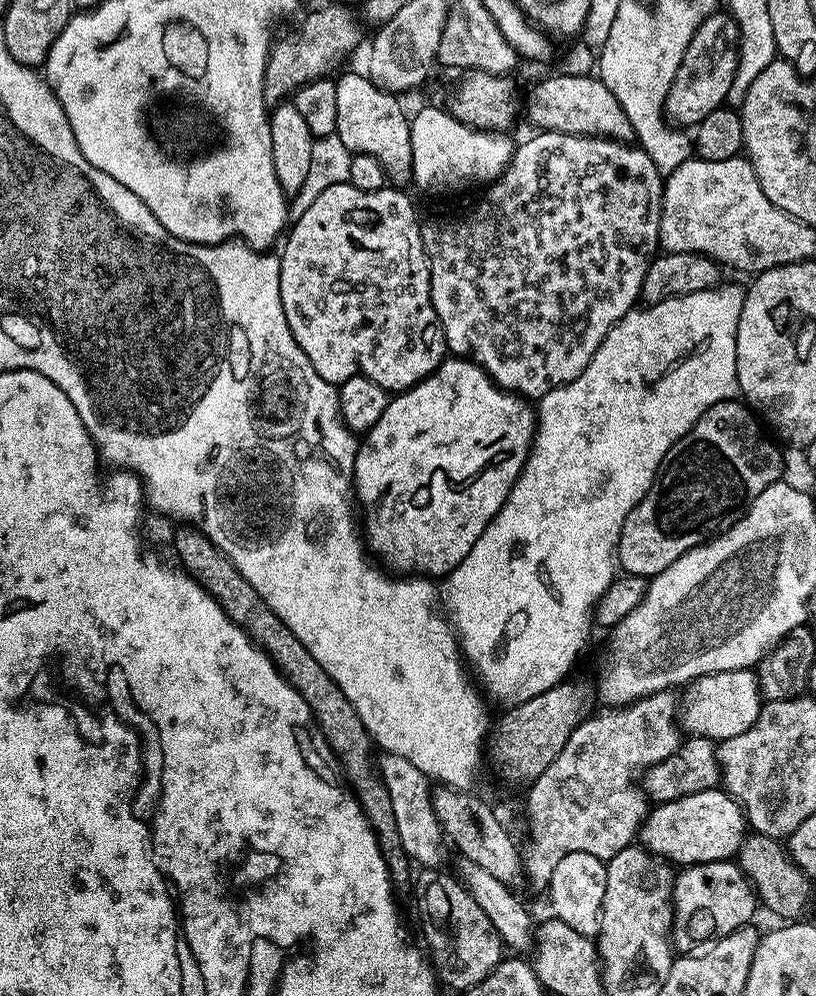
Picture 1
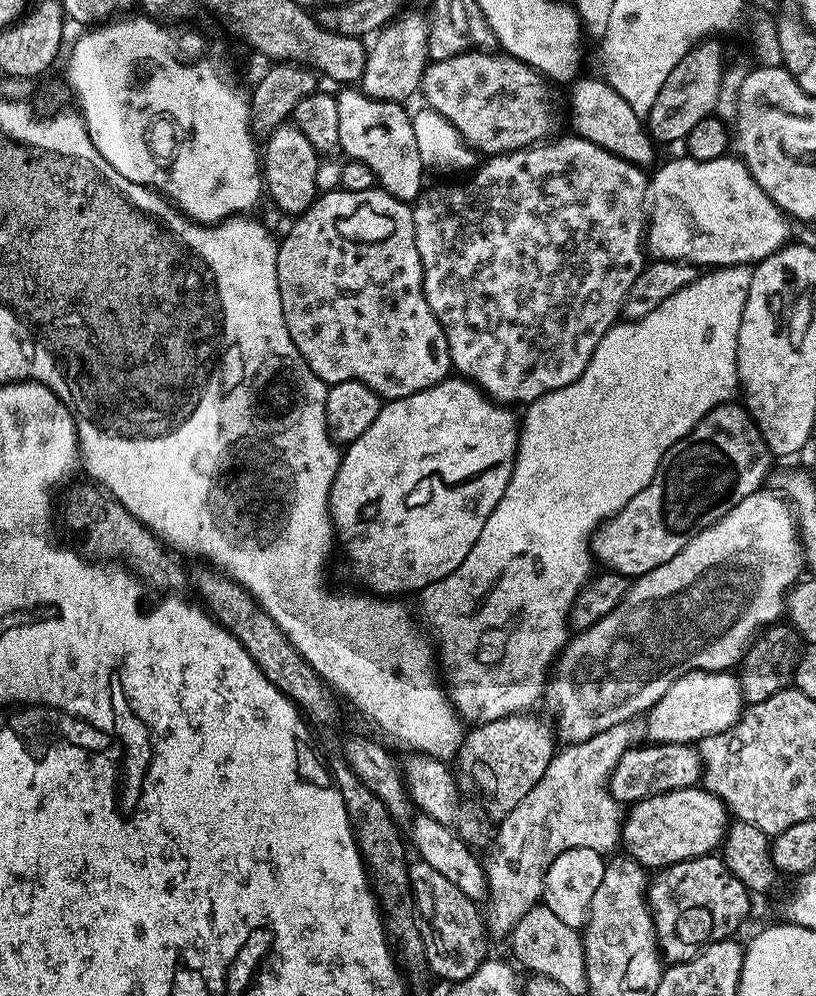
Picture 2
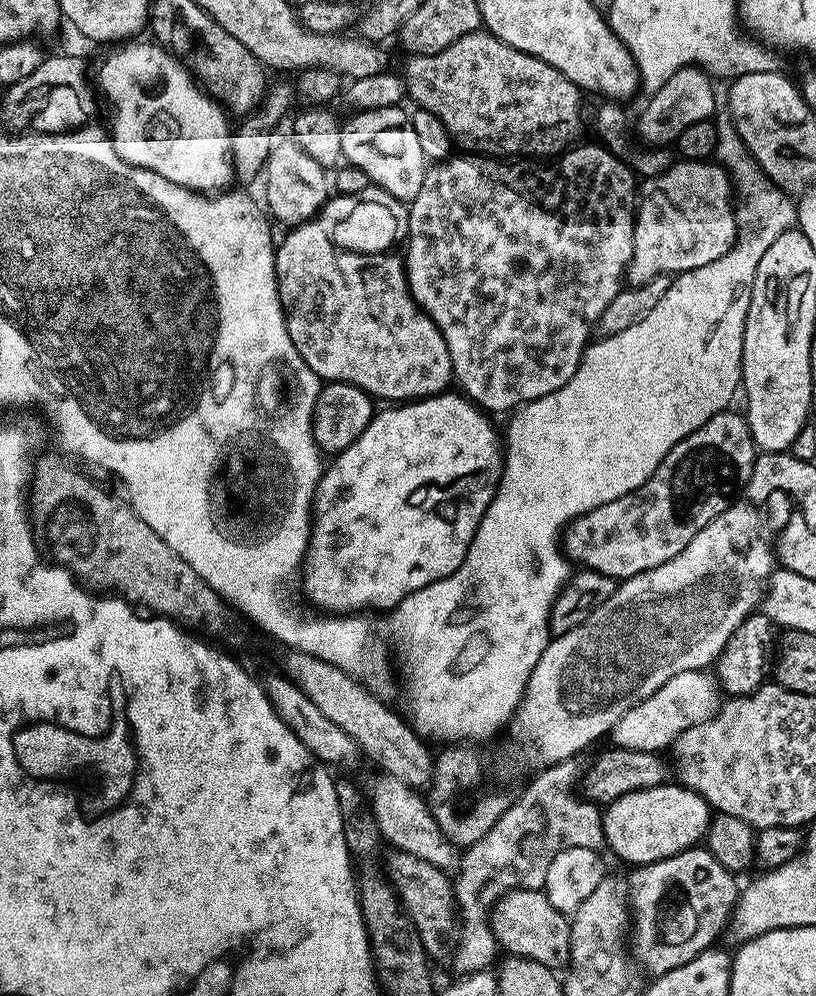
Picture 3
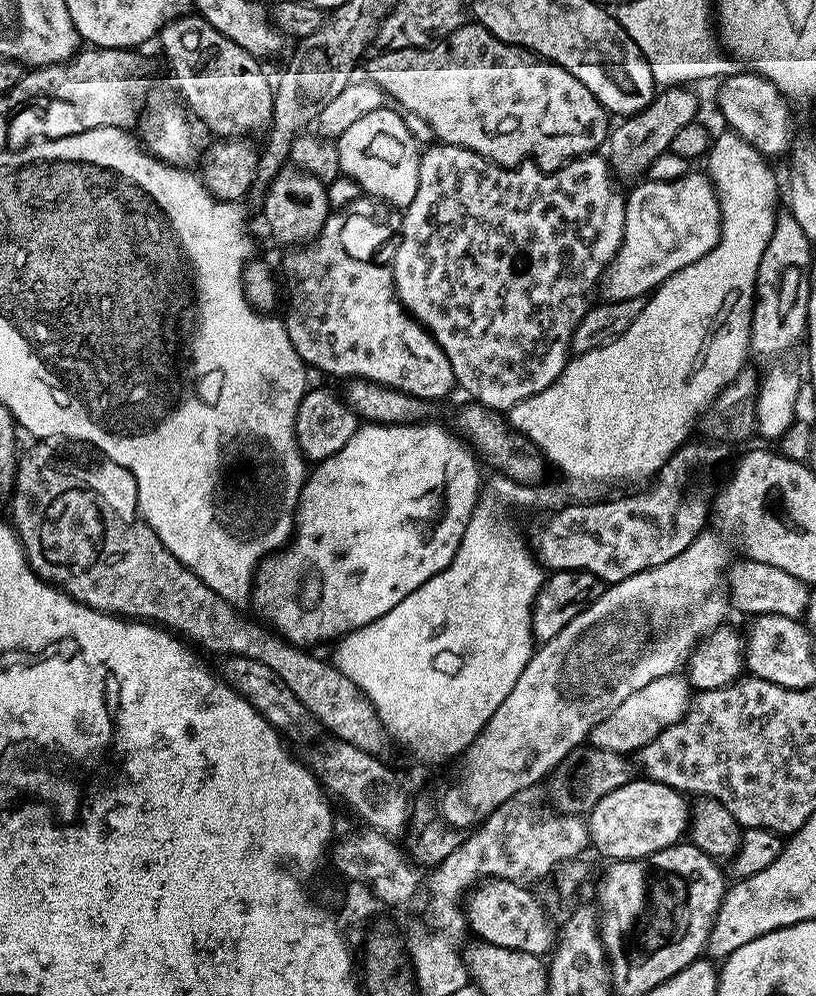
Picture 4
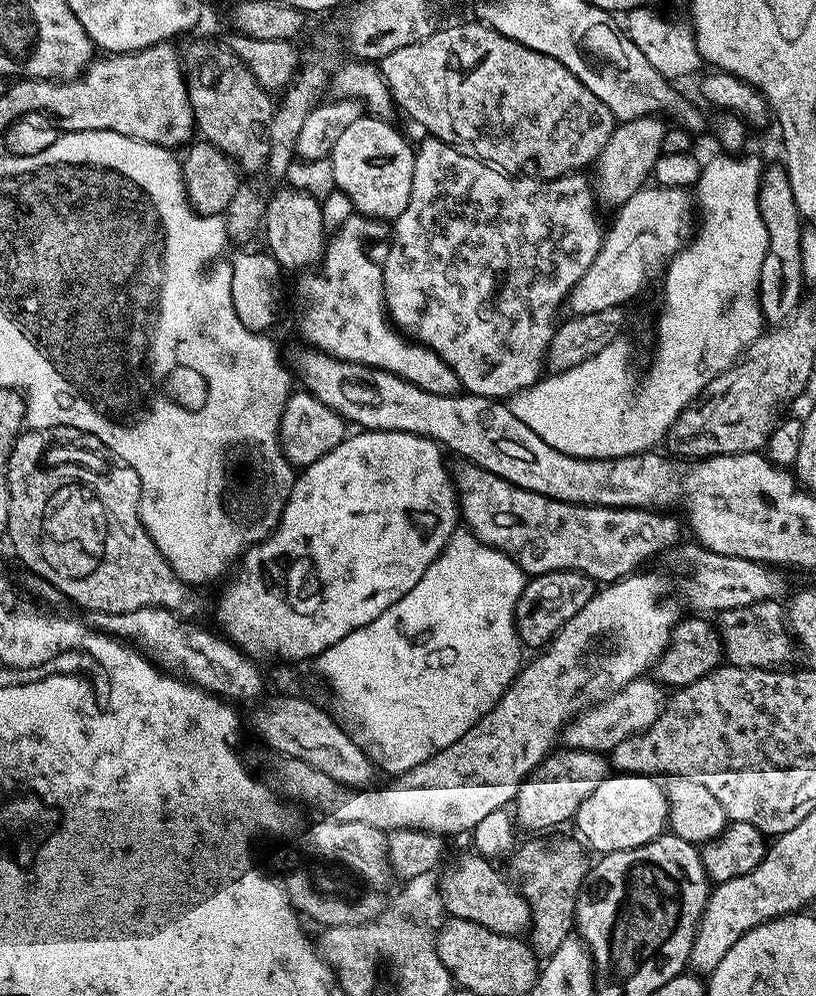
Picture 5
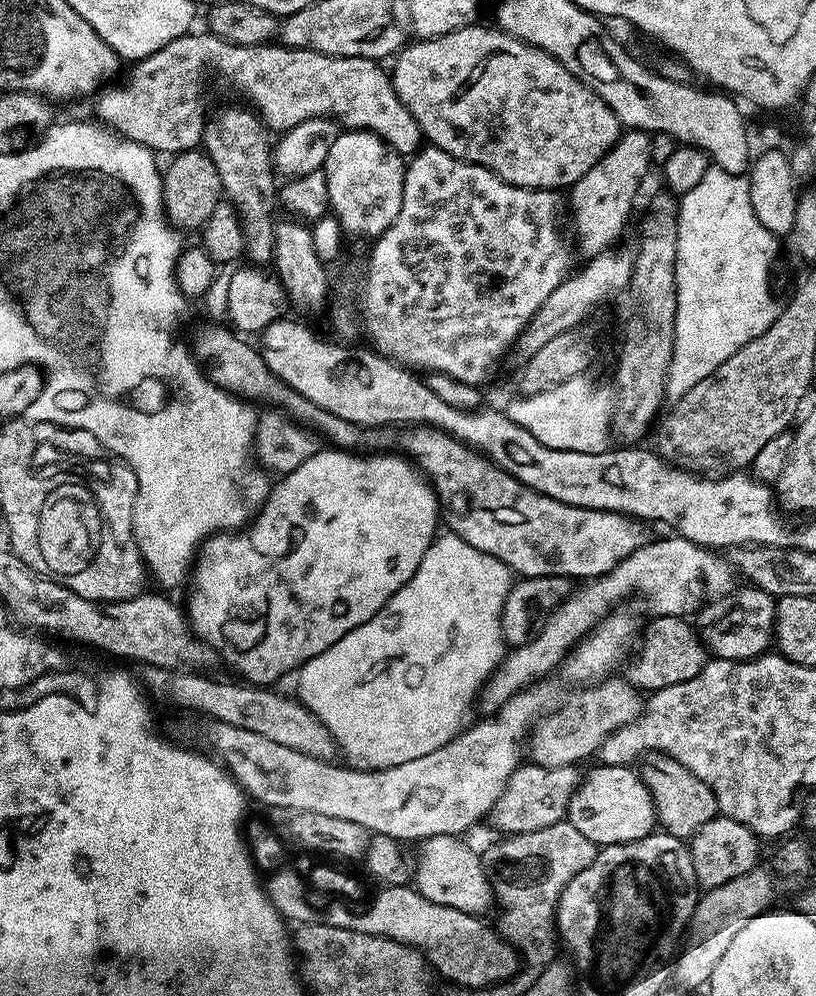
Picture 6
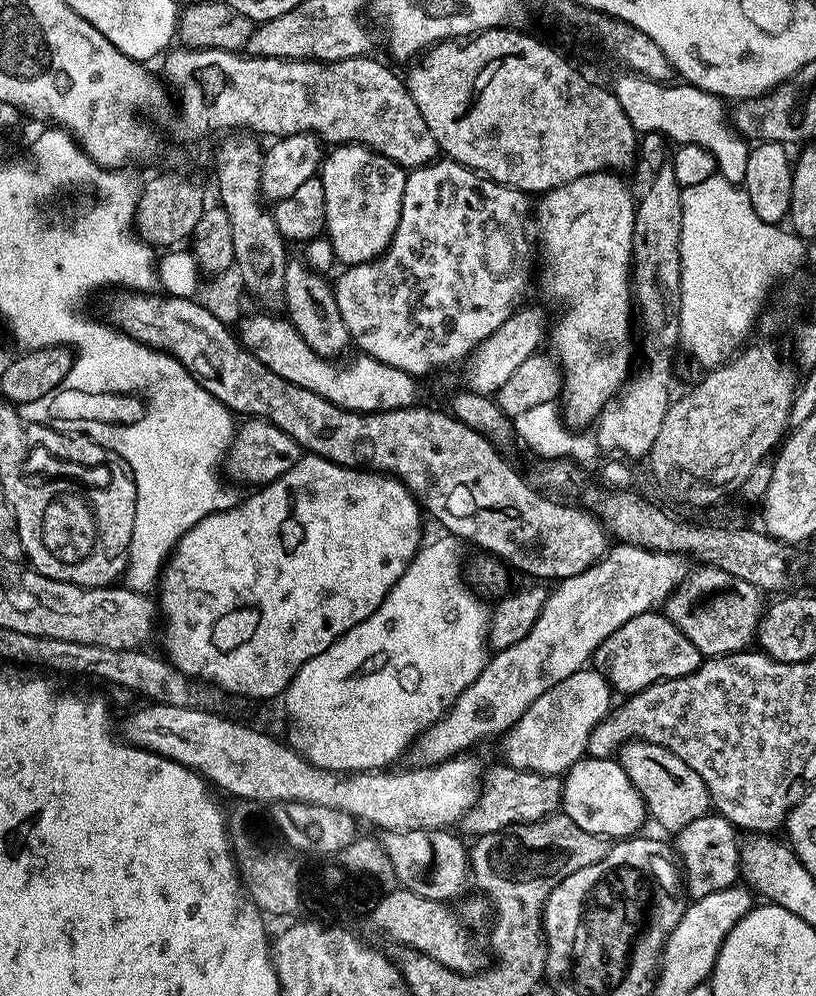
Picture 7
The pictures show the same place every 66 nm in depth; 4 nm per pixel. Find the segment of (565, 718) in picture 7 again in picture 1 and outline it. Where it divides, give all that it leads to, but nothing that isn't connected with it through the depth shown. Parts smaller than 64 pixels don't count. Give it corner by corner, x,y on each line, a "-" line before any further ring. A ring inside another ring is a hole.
747,668
701,676
699,680
692,681
687,692
688,705
682,708
682,720
686,728
688,723
687,731
693,736
705,736
713,742
734,738
734,734
750,730
762,707
760,682
755,671

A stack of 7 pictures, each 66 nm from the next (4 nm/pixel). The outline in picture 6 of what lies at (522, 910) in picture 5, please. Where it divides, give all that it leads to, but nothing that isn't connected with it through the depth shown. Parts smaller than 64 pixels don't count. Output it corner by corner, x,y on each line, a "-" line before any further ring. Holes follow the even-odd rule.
431,836
419,845
420,853
414,858
414,887
425,898
442,906
454,906
454,910
484,914
494,904
494,884
489,879
489,870
485,867
481,853
475,852
468,844
463,844
460,836

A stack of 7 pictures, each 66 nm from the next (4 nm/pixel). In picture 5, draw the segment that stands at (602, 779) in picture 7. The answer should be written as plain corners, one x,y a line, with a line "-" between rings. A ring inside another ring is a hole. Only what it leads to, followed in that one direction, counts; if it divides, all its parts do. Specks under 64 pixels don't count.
609,774
602,786
598,786
576,811
574,827
580,831
579,839
596,854
646,846
665,835
668,828
668,799
664,785
656,776

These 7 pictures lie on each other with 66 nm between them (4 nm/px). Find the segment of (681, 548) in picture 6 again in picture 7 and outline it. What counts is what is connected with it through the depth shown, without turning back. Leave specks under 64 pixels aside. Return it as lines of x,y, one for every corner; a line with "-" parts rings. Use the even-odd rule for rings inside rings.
613,543
594,566
559,581
547,593
534,626
520,642
495,653
450,711
416,737
410,756
424,766
467,753
487,736
507,733
546,690
566,682
593,659
593,652
624,623
666,601
688,572
679,553
650,551
637,544

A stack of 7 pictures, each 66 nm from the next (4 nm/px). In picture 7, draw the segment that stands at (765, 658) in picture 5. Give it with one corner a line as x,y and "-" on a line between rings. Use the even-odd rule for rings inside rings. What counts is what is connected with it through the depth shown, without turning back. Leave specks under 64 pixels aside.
704,566
697,569
697,572
689,571
664,601
664,615
674,621
678,630
682,630
682,634
686,634
694,646
698,646
701,657
729,656
745,651
755,641
760,620
764,617
765,593
750,586
750,582
742,582
742,578
734,578
725,572
709,571

